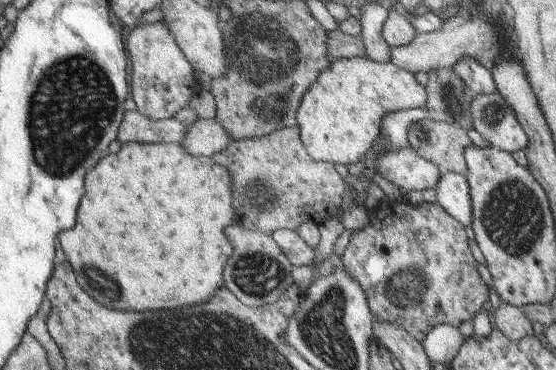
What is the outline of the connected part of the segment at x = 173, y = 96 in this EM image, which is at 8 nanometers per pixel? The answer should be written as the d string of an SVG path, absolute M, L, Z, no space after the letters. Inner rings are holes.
M161 20L147 25L144 23L141 29L133 28L128 35L127 50L131 59L131 96L142 115L153 120L170 119L174 113L182 109L182 101L188 103L192 91L200 91L200 85L194 87L192 81L192 69L188 59L180 51L170 28Z

